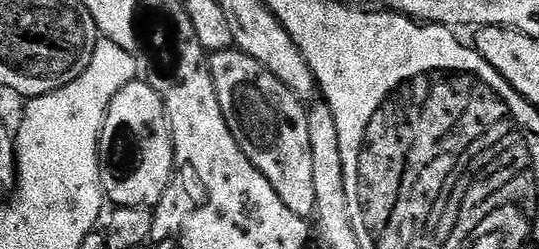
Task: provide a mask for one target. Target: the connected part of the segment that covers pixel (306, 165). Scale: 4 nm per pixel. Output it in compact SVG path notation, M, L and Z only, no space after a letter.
M231 48L228 50L216 50L209 55L210 71L212 72L212 80L216 88L216 100L220 100L220 112L224 116L224 120L228 124L228 128L232 132L232 136L236 136L236 144L240 144L240 148L244 152L244 156L248 156L248 160L252 163L260 173L268 180L268 184L272 184L272 188L276 188L276 196L280 196L280 200L284 200L284 205L292 212L296 212L296 216L309 219L314 214L314 205L316 204L316 184L312 180L312 131L310 131L310 122L306 119L306 110L303 103L288 88L284 88L284 84L280 84L280 80L276 80L272 76L272 72L268 72L268 68L264 68L264 64L260 64L256 60L252 60L252 56L248 56L243 50Z

